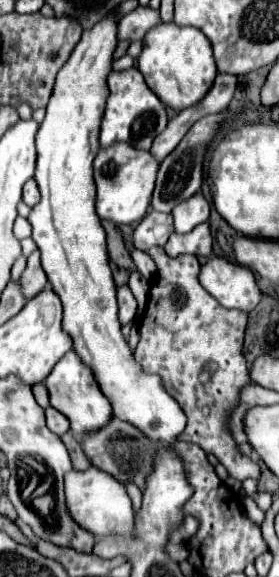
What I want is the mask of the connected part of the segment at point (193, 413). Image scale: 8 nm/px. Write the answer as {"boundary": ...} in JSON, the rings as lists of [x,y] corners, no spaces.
{"boundary":[[[160,247],[152,249],[150,257],[158,265],[158,281],[150,287],[148,307],[140,319],[136,361],[146,373],[160,375],[168,393],[184,409],[188,425],[180,441],[192,441],[206,453],[214,453],[234,479],[244,481],[252,477],[258,481],[258,463],[240,453],[230,431],[230,415],[240,403],[240,393],[246,385],[252,385],[250,369],[242,355],[248,313],[224,309],[204,291],[198,281],[200,261],[196,255],[170,259]]]}

